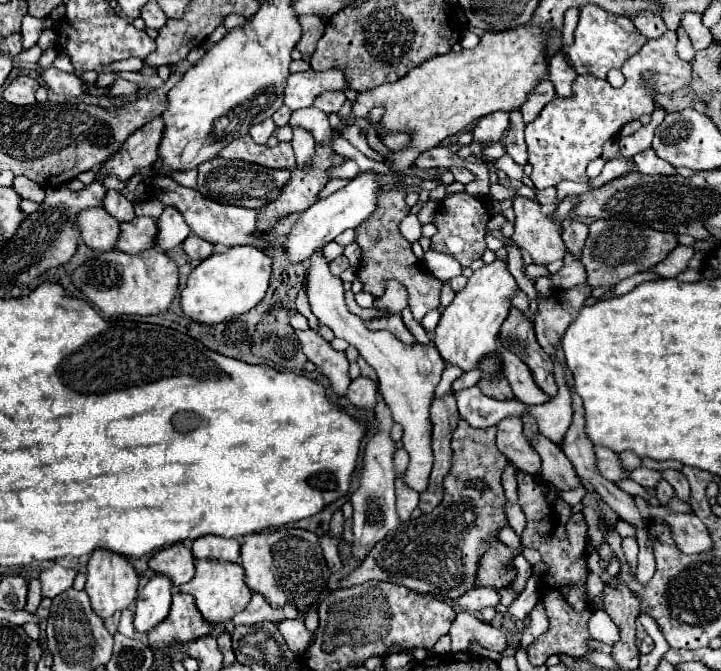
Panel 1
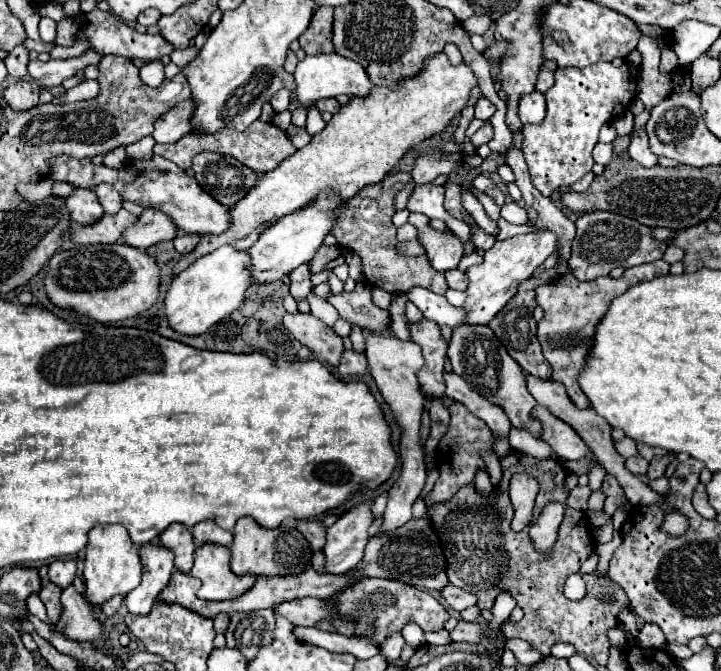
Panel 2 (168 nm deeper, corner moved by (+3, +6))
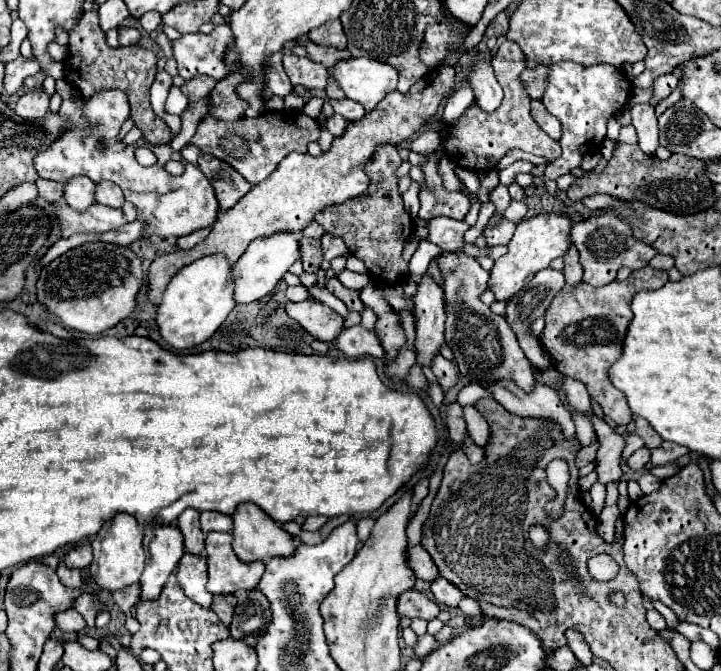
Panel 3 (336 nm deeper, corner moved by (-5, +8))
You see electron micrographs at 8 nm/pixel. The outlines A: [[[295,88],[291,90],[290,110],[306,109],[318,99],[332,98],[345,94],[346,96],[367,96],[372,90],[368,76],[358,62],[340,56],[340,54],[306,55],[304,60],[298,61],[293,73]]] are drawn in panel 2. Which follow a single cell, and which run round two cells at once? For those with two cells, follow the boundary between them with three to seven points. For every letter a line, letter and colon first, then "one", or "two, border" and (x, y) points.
A: one

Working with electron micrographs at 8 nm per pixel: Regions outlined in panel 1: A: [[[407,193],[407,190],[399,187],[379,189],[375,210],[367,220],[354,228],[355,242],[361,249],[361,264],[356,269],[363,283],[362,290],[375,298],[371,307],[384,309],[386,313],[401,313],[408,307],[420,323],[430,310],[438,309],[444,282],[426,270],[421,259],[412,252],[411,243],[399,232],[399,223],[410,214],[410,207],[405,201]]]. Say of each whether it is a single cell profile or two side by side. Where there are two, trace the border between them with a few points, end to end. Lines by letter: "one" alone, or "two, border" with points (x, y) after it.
A: two, border (375, 299), (382, 294), (385, 285), (392, 278), (407, 292), (408, 306)

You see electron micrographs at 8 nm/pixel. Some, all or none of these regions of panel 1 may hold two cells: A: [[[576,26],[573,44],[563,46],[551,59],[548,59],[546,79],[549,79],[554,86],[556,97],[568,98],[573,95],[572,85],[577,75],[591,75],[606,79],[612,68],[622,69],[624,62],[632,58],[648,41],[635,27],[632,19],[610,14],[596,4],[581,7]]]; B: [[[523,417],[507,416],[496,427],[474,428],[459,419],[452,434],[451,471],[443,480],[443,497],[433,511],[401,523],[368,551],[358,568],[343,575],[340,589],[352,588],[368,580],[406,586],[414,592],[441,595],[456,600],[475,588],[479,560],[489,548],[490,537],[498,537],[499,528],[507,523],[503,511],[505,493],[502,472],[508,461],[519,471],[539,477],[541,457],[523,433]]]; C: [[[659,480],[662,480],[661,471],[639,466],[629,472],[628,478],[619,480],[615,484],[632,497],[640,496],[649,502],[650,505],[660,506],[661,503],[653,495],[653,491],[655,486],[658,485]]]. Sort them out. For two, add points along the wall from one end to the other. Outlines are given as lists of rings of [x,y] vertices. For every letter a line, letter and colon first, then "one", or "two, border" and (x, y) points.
A: two, border (562, 50), (565, 61), (578, 74)
B: two, border (496, 427), (496, 447), (508, 460)
C: two, border (629, 475), (631, 479), (652, 494)

